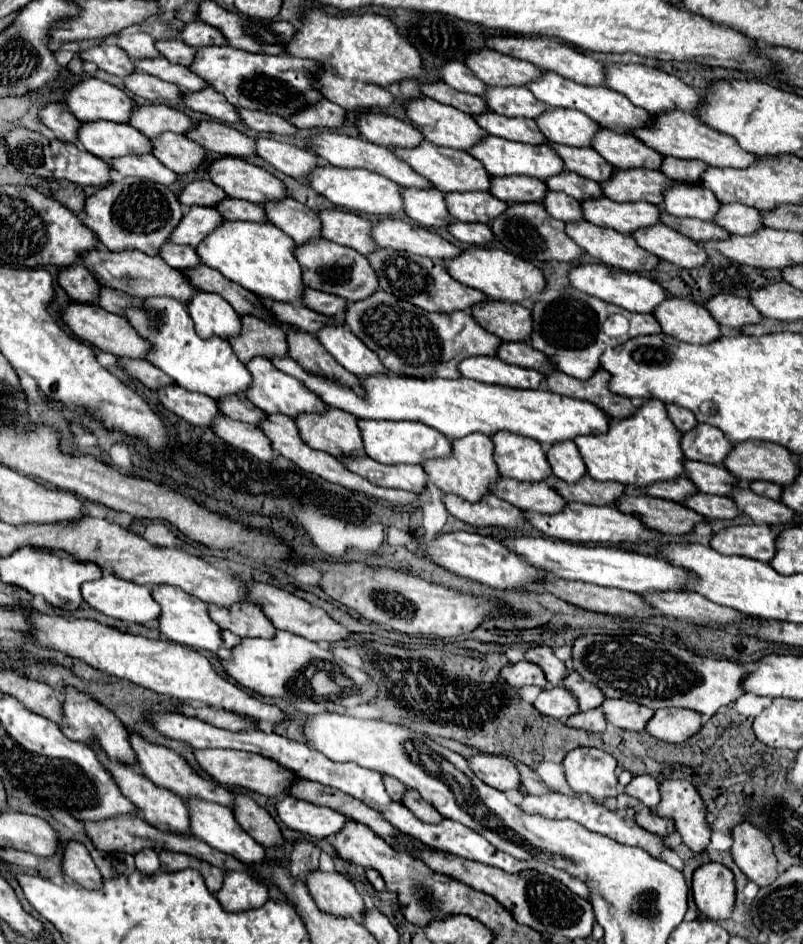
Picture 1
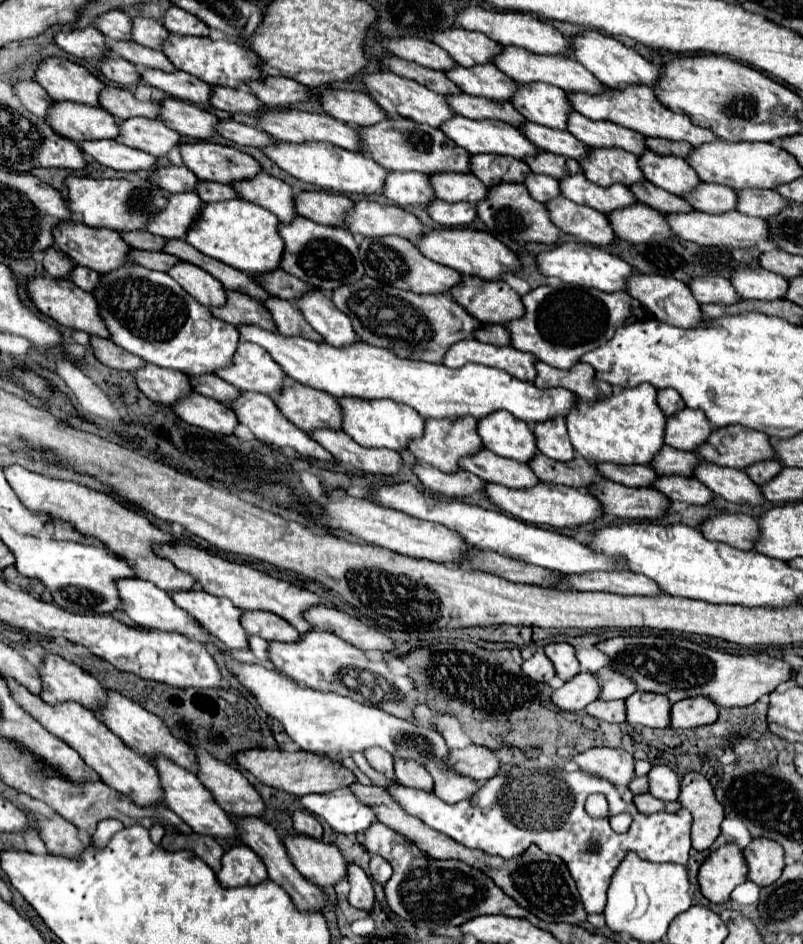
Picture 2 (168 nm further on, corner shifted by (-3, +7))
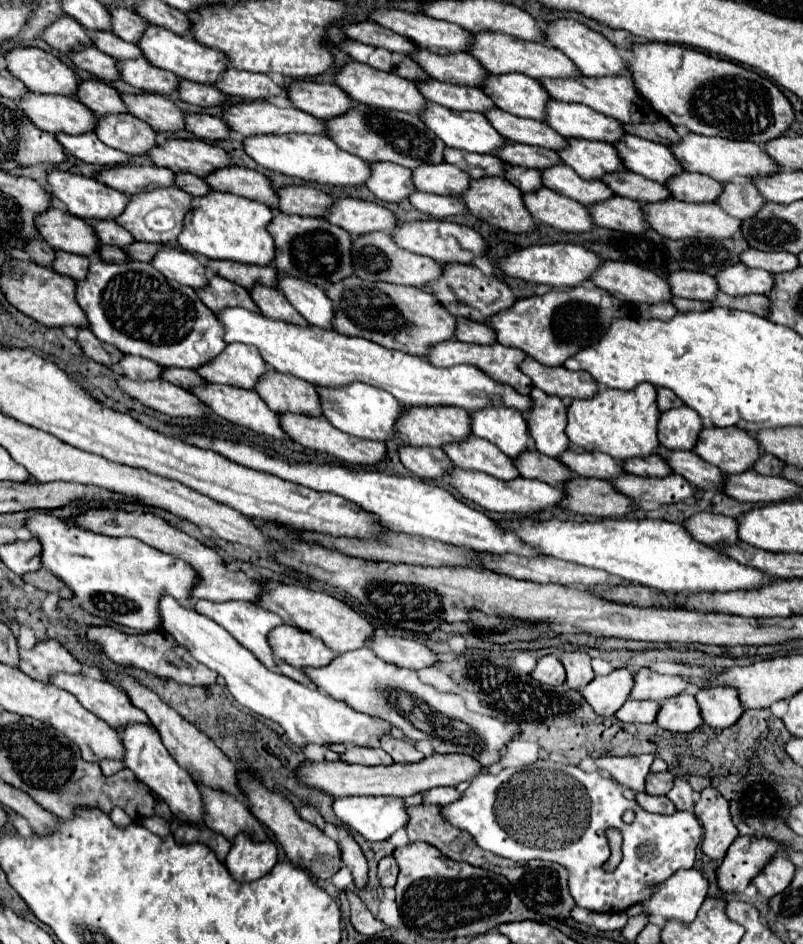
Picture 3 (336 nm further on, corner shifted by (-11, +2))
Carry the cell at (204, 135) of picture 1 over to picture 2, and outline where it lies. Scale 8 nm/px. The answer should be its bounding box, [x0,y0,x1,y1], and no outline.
[159,99,219,141]

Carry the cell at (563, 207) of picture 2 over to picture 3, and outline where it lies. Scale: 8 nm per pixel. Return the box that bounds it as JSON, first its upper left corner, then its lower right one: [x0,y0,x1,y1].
[523,188,593,232]

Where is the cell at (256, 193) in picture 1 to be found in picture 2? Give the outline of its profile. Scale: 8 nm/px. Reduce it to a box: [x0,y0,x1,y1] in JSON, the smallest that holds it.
[181,143,261,185]

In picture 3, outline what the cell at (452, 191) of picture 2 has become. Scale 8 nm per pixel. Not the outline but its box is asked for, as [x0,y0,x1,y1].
[411,162,471,196]

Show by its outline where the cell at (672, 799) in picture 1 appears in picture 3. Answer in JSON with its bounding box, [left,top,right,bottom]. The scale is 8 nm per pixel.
[695,788,739,860]

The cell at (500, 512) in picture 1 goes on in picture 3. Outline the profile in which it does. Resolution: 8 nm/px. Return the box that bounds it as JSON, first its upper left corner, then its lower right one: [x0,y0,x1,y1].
[397,444,453,480]

